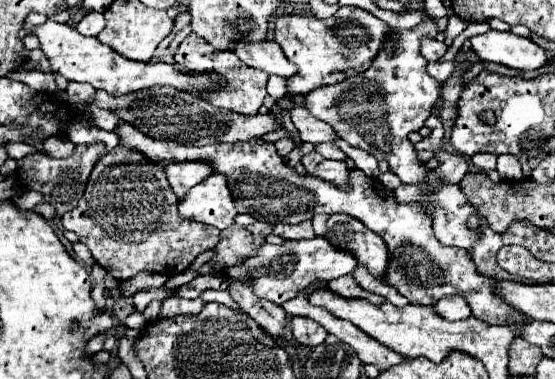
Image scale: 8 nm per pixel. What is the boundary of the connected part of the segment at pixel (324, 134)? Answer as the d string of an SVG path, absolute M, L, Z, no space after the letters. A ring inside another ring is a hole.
M288 94L288 98L292 98L292 102L296 102L296 106L292 106L292 122L298 128L298 134L302 138L302 142L312 142L312 144L320 144L320 142L334 142L338 136L332 130L332 126L328 126L326 122L314 118L312 114L308 114L308 110L304 108L304 96L300 94Z

